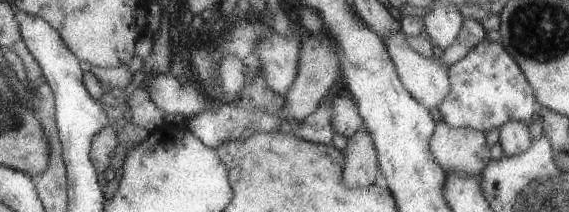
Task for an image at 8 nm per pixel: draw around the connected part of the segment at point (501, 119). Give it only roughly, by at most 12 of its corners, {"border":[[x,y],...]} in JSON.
{"border":[[486,38],[449,66],[439,106],[453,127],[488,133],[537,116],[534,91]]}

